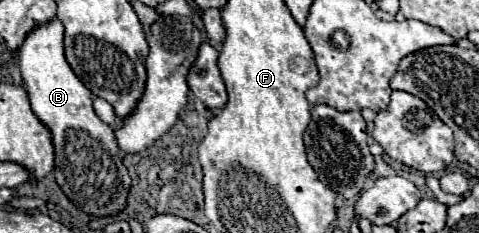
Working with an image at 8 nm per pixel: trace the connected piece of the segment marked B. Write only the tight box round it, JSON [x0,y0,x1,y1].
[18,17,130,215]

